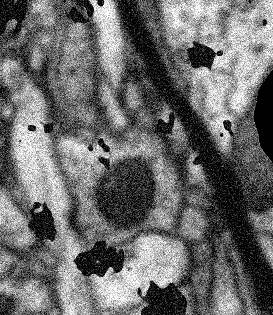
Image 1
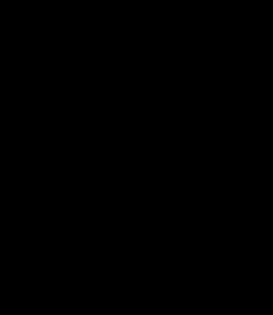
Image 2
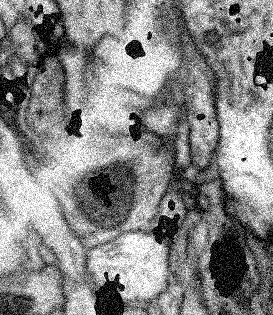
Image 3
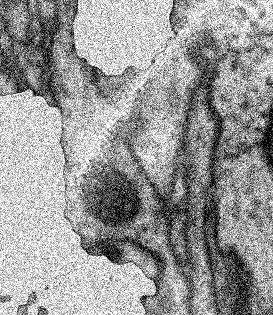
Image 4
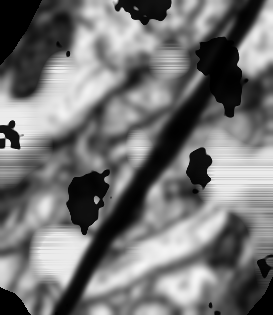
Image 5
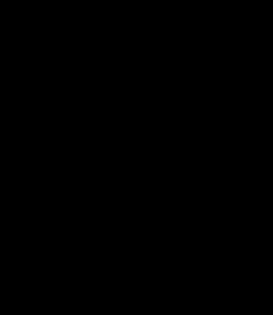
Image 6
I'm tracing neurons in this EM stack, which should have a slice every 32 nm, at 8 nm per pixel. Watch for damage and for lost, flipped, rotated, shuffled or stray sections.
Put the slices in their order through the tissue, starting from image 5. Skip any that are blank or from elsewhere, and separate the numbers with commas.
5, 3, 1, 4

